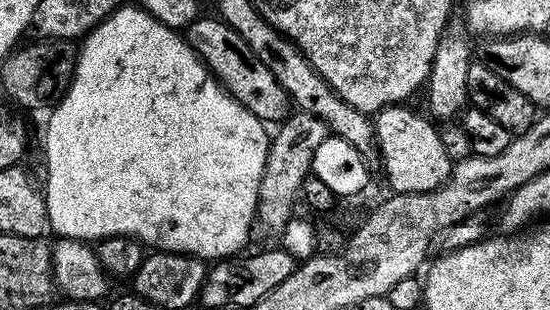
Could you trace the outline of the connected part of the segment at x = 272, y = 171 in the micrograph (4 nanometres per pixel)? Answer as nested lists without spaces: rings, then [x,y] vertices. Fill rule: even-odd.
[[[294,111],[278,125],[278,132],[272,133],[269,141],[269,153],[263,170],[263,178],[257,195],[257,219],[256,223],[265,228],[277,228],[284,230],[290,227],[293,216],[293,207],[301,196],[301,187],[305,177],[310,175],[313,166],[313,155],[323,142],[330,130],[326,122],[321,118]]]

